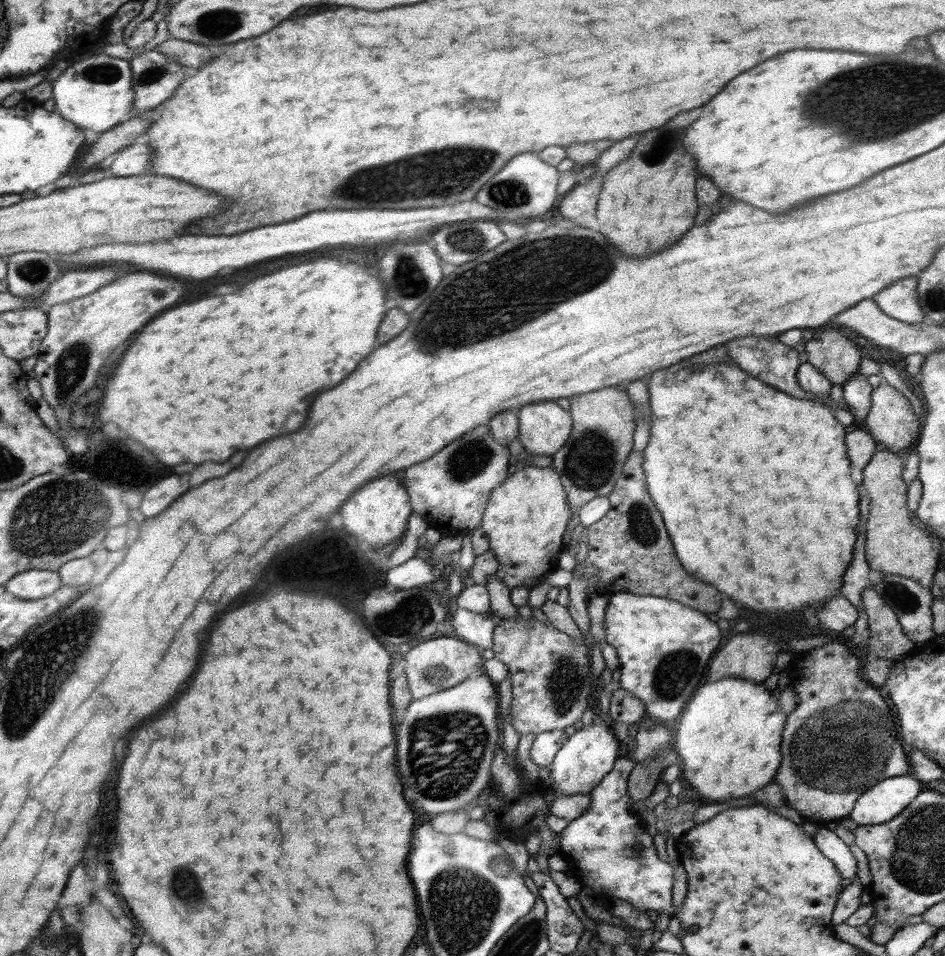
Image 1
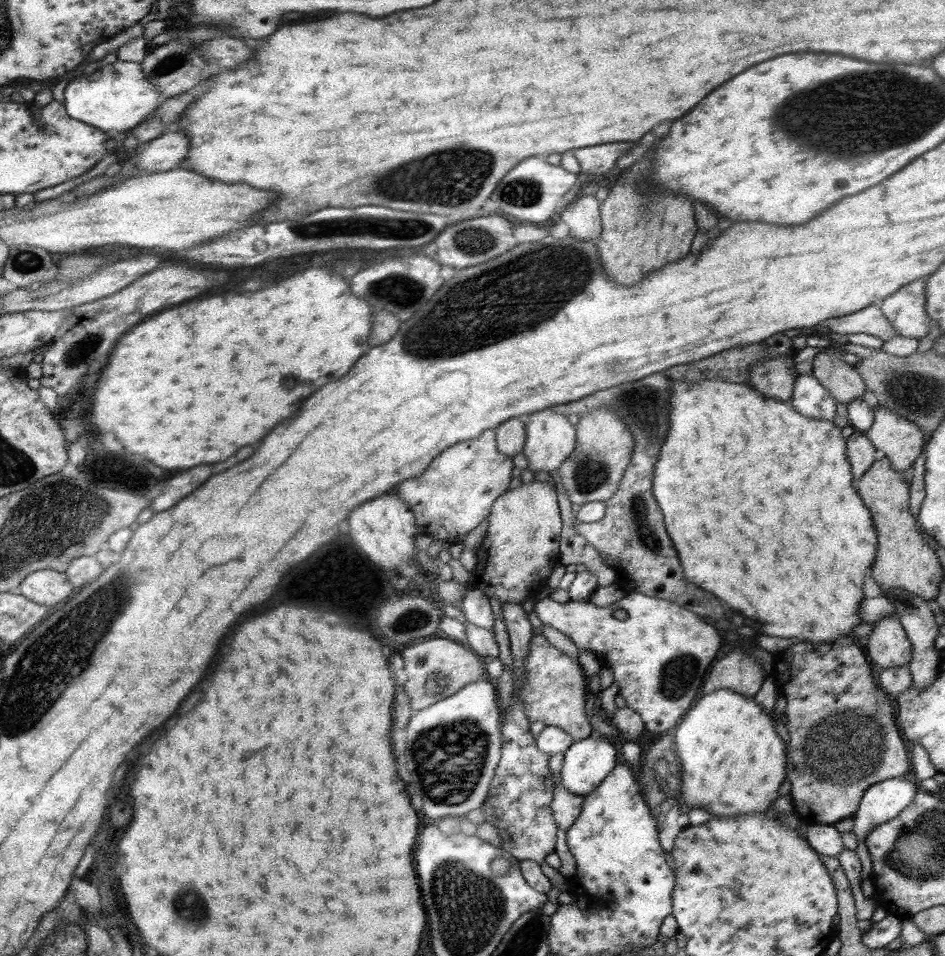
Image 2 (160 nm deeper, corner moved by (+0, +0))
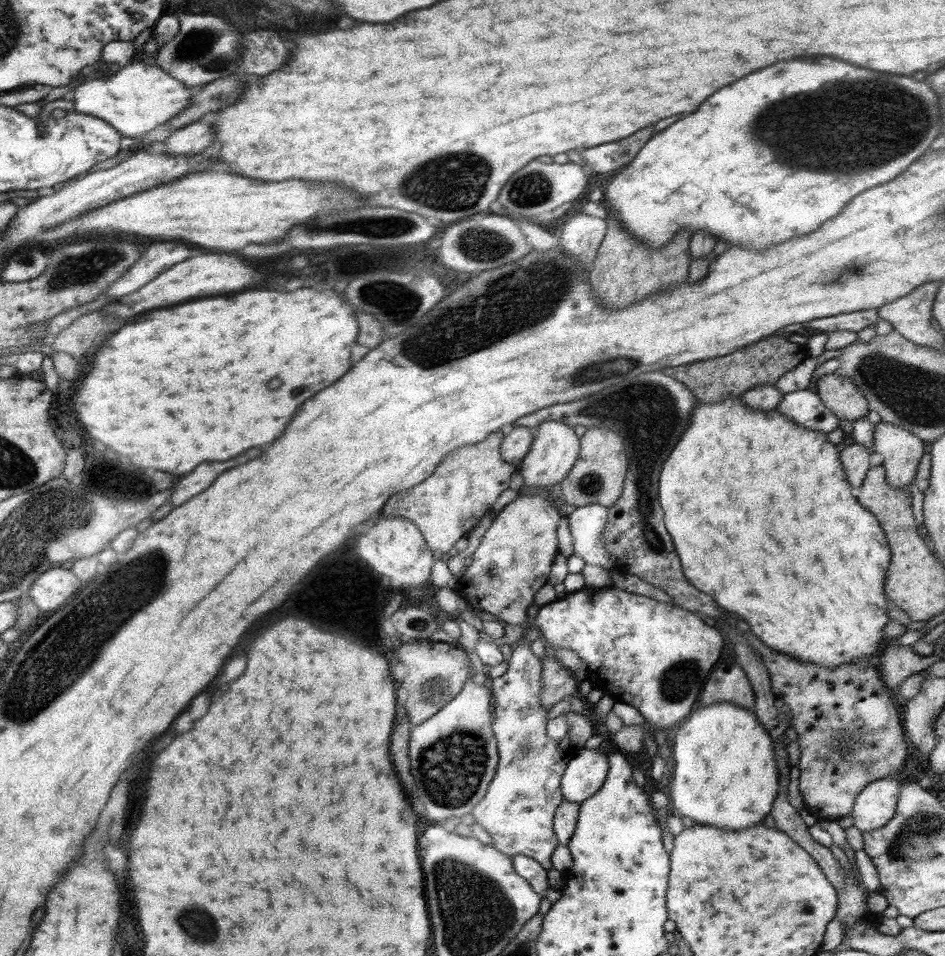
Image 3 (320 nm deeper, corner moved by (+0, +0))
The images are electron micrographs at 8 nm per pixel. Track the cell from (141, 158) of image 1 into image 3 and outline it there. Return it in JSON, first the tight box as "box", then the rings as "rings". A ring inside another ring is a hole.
{"box":[164,121,215,156],"rings":[[[197,121],[178,129],[166,139],[164,154],[168,156],[200,155],[204,148],[215,142],[215,130],[206,122]]]}

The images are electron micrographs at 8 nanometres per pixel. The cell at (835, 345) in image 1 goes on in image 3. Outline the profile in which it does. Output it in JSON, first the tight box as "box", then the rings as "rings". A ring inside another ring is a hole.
{"box":[816,373,869,422],"rings":[[[829,373],[820,377],[816,384],[816,394],[824,406],[839,419],[846,418],[854,422],[869,412],[867,400],[845,376]]]}

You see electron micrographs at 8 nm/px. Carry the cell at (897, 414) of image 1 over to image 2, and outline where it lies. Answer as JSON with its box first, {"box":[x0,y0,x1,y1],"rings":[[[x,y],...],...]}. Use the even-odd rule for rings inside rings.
{"box":[865,406,926,472],"rings":[[[883,406],[874,412],[874,422],[865,435],[889,458],[894,470],[905,472],[923,452],[926,435],[916,424]]]}

